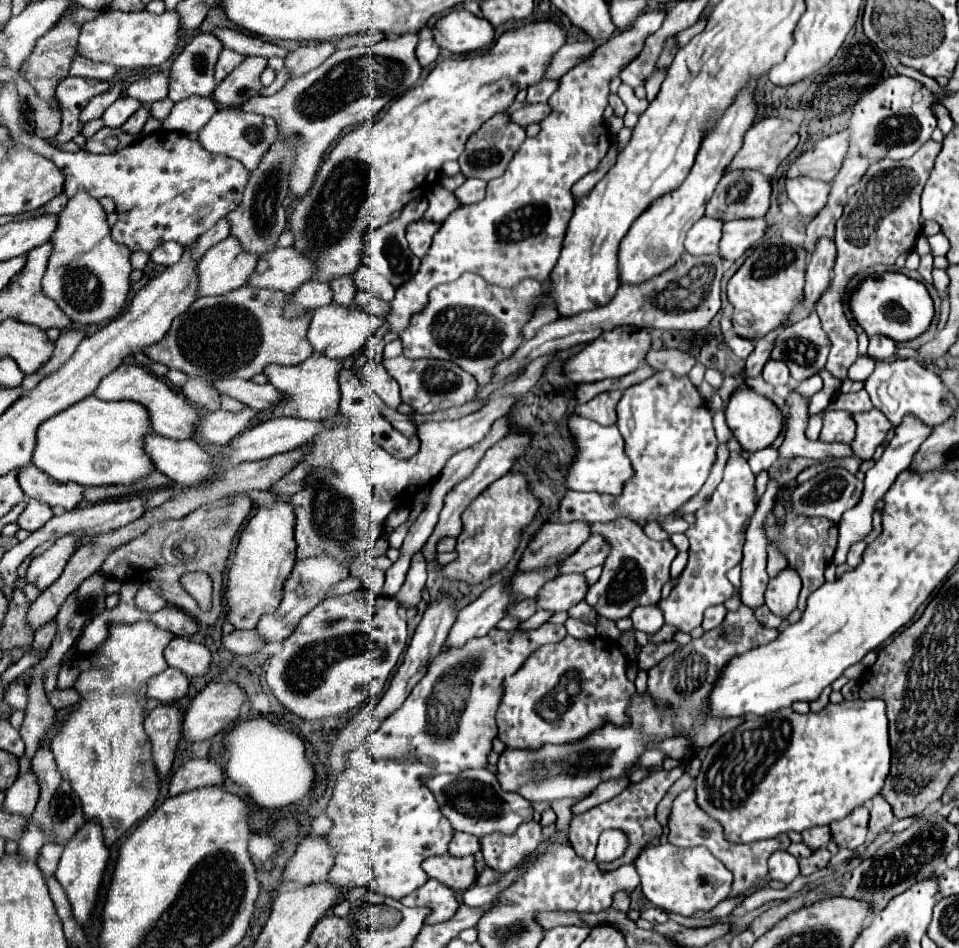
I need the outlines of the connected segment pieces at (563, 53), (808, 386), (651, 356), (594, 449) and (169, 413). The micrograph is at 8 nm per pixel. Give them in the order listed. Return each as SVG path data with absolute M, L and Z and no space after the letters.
M587 39L583 43L567 43L563 45L557 55L553 57L545 79L559 79L563 77L563 73L567 73L573 65L577 65L577 61L585 61L585 57L589 57L589 53L593 51L593 45L601 45L603 41L593 41Z
M809 377L809 379L805 379L805 381L801 381L799 383L799 387L797 387L797 393L801 393L801 397L805 397L807 401L819 391L823 387L823 381L821 381L821 377Z
M663 349L663 351L649 351L645 357L645 363L657 371L669 369L677 377L683 377L697 363L697 357L693 353L681 351L681 349Z
M573 415L569 419L569 427L575 435L579 455L569 471L567 487L573 491L595 491L595 493L619 495L625 487L625 481L633 477L633 467L629 465L629 457L625 457L625 441L619 429L615 425L613 427L597 425L595 421L583 419L579 415Z
M119 365L113 373L109 373L107 377L101 379L99 387L93 393L97 399L103 401L121 401L121 399L129 399L129 401L137 401L143 407L147 407L149 411L149 425L157 435L163 437L173 437L173 439L189 439L195 431L195 425L199 421L197 411L189 405L189 401L181 395L175 393L173 389L167 387L165 381L161 381L159 377L155 377L151 371L147 371L145 367L139 365Z

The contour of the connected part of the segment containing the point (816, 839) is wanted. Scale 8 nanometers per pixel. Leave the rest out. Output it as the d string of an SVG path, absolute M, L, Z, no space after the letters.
M825 825L825 827L807 829L807 831L803 831L801 835L803 835L803 843L805 843L809 849L813 849L813 851L817 851L819 847L825 847L825 845L831 841L831 833L829 833L829 827L827 827L827 825Z

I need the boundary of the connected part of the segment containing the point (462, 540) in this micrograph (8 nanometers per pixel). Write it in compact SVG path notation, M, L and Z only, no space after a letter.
M521 473L503 475L491 483L461 515L463 531L457 537L457 559L439 569L439 573L449 581L463 581L469 587L487 581L495 573L501 573L513 559L521 533L531 525L539 507L541 501L533 495Z

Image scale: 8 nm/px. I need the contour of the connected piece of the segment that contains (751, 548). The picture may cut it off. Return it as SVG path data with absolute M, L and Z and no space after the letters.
M769 481L765 495L759 499L759 505L751 517L749 529L747 529L747 541L743 547L743 561L741 561L741 603L749 605L751 609L761 607L765 585L769 583L769 577L765 573L767 565L767 537L763 531L763 521L769 509L773 507L773 497L777 493L779 485L775 481Z

